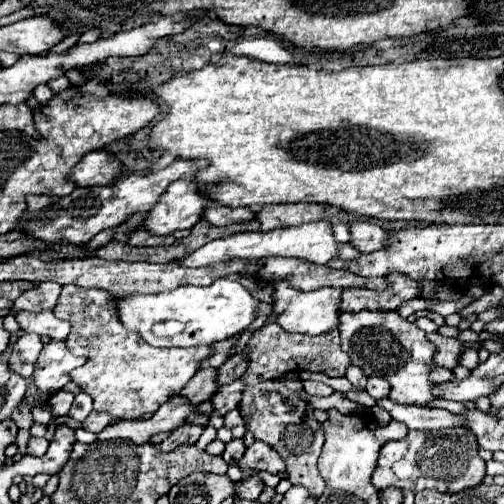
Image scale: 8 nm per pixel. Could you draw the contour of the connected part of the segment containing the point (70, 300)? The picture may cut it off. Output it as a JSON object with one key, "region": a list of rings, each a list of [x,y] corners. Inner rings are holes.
{"region":[[[64,285],[60,293],[60,301],[54,307],[54,315],[58,319],[70,321],[72,329],[68,333],[68,347],[76,355],[84,355],[86,363],[72,371],[70,379],[80,385],[80,389],[94,399],[94,411],[108,413],[114,419],[142,419],[146,413],[156,413],[160,405],[164,405],[172,395],[178,395],[180,389],[192,379],[198,371],[202,359],[208,357],[210,347],[196,347],[196,349],[156,349],[142,341],[138,333],[128,331],[122,327],[118,313],[116,313],[116,299],[108,291],[100,289],[82,289],[76,285]]]}

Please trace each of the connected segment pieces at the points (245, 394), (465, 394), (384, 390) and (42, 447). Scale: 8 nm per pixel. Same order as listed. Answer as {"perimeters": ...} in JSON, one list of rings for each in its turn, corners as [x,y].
{"perimeters":[[[[264,381],[252,387],[242,389],[242,399],[238,405],[244,411],[246,429],[258,439],[272,445],[278,455],[282,455],[292,485],[302,485],[310,491],[312,497],[320,497],[324,491],[324,479],[316,467],[316,461],[322,453],[322,425],[314,419],[314,407],[296,395],[292,395],[280,381]]],[[[466,377],[466,379],[452,379],[446,383],[436,385],[436,397],[440,399],[452,399],[452,401],[476,401],[478,397],[488,397],[494,393],[496,387],[492,379],[478,379],[478,377]]],[[[372,377],[372,379],[368,379],[368,387],[366,387],[366,391],[368,391],[374,399],[382,399],[382,397],[388,397],[390,387],[388,387],[388,381],[386,381],[386,379]]],[[[30,437],[28,441],[28,455],[34,455],[34,457],[42,457],[48,449],[48,441],[44,437]]]]}

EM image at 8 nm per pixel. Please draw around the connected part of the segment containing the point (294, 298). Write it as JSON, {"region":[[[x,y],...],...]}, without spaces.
{"region":[[[278,281],[278,283],[274,283],[274,295],[272,295],[274,297],[272,311],[278,315],[278,319],[274,323],[278,323],[288,333],[322,335],[322,333],[338,327],[340,295],[342,295],[342,289],[334,289],[334,287],[322,287],[322,289],[304,293],[304,291],[292,289],[286,281]]]}

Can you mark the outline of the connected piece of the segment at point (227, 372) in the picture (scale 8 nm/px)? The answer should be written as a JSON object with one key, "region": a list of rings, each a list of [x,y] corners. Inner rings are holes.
{"region":[[[238,353],[238,355],[230,357],[230,359],[218,369],[218,371],[220,371],[220,387],[218,387],[218,389],[222,389],[224,385],[240,379],[240,377],[244,375],[246,367],[248,367],[248,359],[244,357],[244,353]]]}

